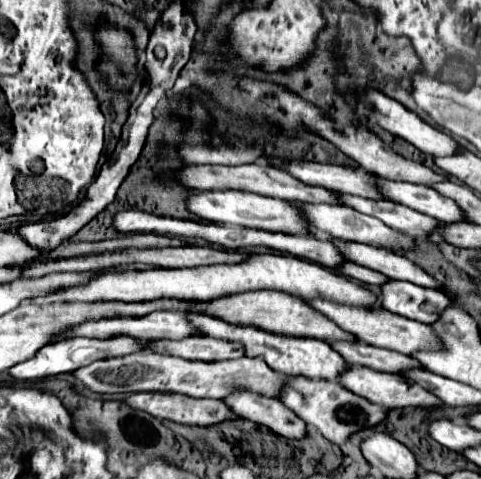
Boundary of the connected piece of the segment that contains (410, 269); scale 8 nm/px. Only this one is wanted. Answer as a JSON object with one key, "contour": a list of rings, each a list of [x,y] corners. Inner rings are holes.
{"contour":[[[334,240],[334,244],[340,248],[342,254],[346,254],[356,264],[372,268],[376,272],[382,272],[384,276],[388,276],[392,280],[406,280],[406,282],[418,284],[422,288],[444,290],[428,272],[424,272],[420,266],[416,266],[414,262],[410,262],[408,258],[404,258],[400,254],[394,254],[390,250],[384,250],[384,248],[356,244],[356,242]]]}

